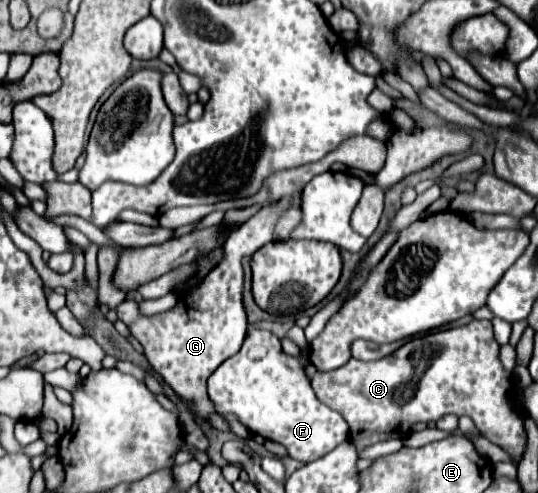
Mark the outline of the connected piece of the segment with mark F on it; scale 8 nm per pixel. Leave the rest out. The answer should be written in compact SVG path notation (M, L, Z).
M247 330L241 350L235 356L231 356L229 360L225 360L209 376L207 390L209 390L211 402L215 404L217 414L237 416L237 420L243 426L247 426L253 434L259 434L267 440L283 444L289 450L291 458L301 460L301 462L313 462L313 460L325 456L327 452L331 452L341 442L345 442L349 438L349 426L343 420L343 416L339 416L339 412L321 404L317 400L317 396L313 394L313 388L311 388L311 384L303 372L303 364L301 364L305 354L307 354L307 346L301 348L299 358L287 356L287 354L283 354L281 340L275 334L271 334L267 330Z

